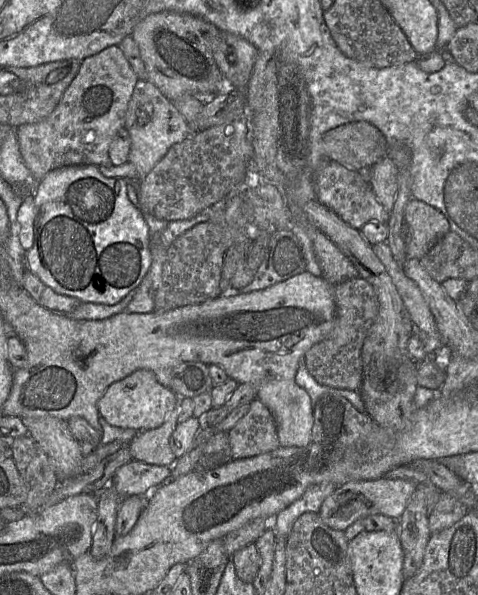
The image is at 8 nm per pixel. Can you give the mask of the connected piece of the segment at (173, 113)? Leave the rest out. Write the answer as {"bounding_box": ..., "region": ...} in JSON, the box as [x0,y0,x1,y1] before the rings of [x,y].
{"bounding_box":[125,79,192,177],"region":[[[139,79],[134,87],[125,117],[125,128],[131,138],[129,162],[136,167],[139,177],[148,175],[171,146],[192,134],[191,125],[176,109],[173,102],[146,79]]]}

